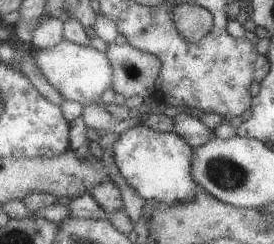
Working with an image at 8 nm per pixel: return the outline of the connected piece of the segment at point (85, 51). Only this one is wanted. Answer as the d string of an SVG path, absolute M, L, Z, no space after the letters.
M62 40L52 47L35 49L31 56L45 79L59 90L64 100L87 106L101 100L104 93L112 89L114 70L110 58L91 45Z

